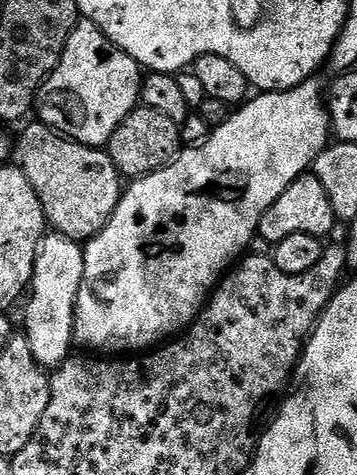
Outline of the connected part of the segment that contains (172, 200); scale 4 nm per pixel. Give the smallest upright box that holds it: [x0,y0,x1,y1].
[74,78,331,354]

